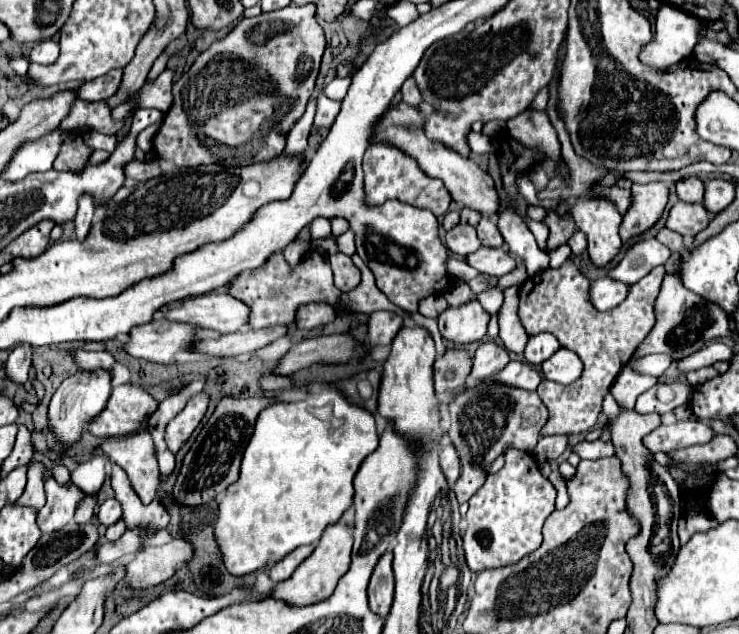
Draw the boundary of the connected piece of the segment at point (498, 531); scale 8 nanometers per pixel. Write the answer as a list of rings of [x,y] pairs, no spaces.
[[[507,450],[505,466],[489,474],[483,488],[469,500],[467,528],[463,534],[465,562],[471,572],[487,568],[503,568],[515,564],[541,544],[541,528],[545,518],[555,510],[557,490],[539,474],[537,460],[529,452]]]

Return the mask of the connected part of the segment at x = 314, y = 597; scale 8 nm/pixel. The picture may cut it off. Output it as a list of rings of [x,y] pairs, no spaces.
[[[333,524],[325,528],[319,540],[319,546],[313,550],[313,554],[299,564],[299,568],[293,572],[291,578],[287,578],[285,582],[279,582],[273,588],[271,598],[283,600],[285,604],[291,604],[291,606],[311,606],[311,604],[327,600],[333,594],[339,578],[349,570],[351,546],[353,546],[353,526]]]

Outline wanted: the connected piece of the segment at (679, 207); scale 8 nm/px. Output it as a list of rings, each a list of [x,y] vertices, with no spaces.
[[[677,202],[667,218],[667,228],[683,234],[685,238],[693,238],[709,224],[709,212],[703,208],[703,204],[687,204]]]

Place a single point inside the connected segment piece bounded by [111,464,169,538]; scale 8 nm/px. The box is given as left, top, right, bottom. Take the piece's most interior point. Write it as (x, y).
(151, 519)

